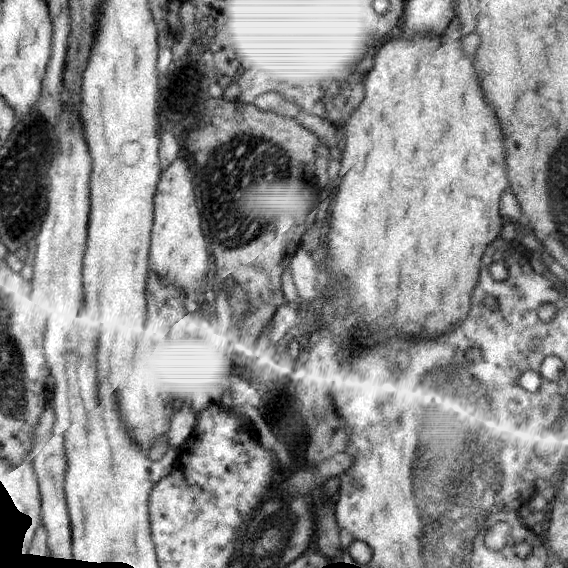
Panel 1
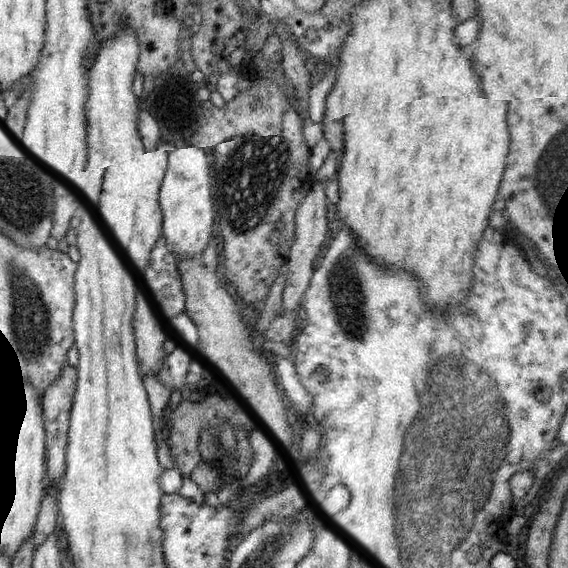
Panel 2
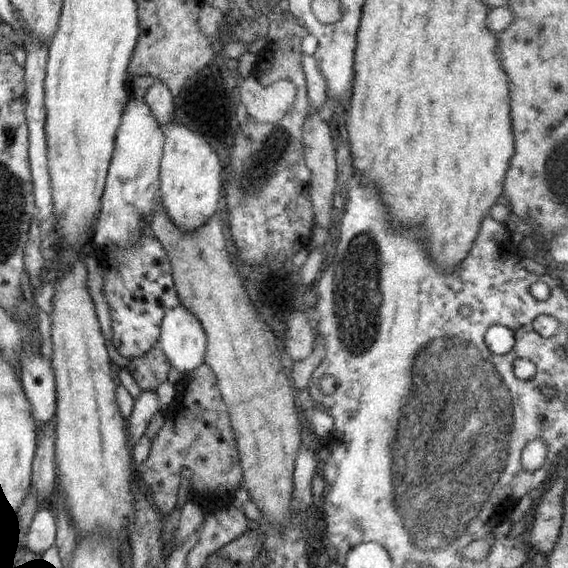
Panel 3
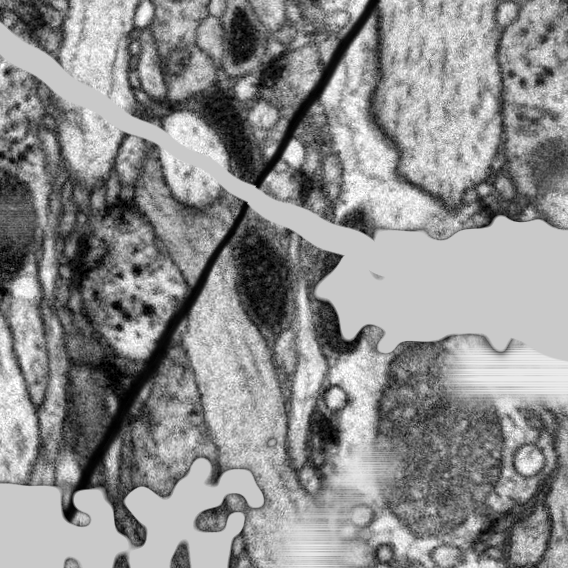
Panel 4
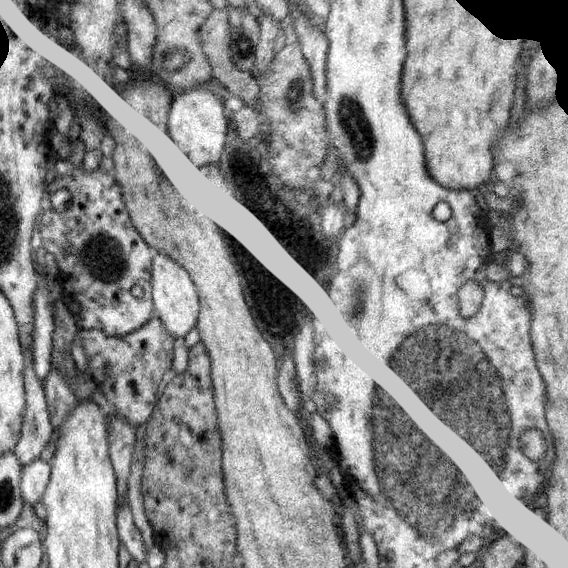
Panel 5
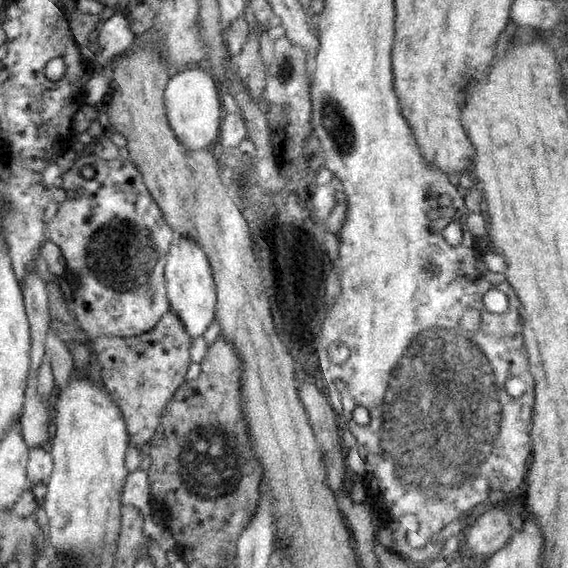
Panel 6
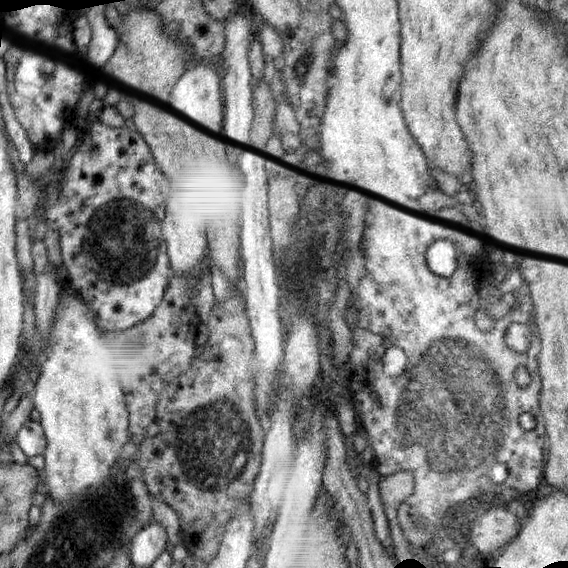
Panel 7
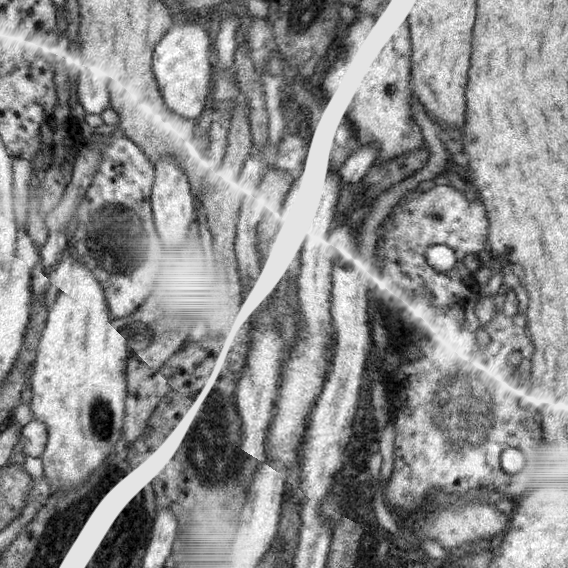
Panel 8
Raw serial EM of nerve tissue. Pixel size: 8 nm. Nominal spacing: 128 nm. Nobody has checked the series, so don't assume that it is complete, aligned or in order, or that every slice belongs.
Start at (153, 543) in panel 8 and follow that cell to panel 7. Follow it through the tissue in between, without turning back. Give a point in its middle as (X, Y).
(146, 546)

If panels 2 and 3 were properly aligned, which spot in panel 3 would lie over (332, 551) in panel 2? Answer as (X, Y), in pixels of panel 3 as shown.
(294, 563)

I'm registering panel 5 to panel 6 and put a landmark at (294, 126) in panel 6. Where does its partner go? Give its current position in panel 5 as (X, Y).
(310, 128)

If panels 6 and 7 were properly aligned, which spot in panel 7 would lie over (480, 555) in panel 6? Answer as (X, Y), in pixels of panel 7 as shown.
(495, 556)

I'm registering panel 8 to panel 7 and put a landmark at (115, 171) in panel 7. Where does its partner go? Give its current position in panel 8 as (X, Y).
(101, 173)

